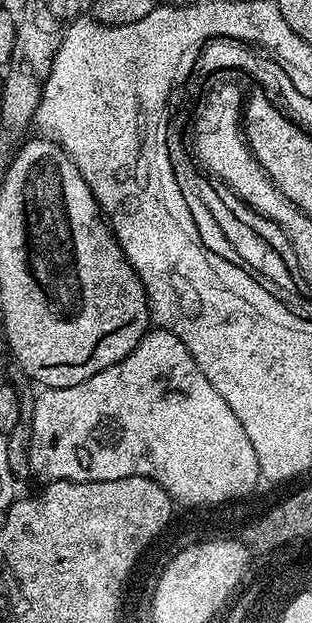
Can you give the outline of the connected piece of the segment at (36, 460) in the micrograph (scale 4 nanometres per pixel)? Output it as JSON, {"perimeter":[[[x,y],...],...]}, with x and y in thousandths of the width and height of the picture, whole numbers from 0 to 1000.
{"perimeter":[[[497,525],[468,535],[468,541],[429,557],[385,581],[321,594],[321,600],[295,600],[269,613],[244,613],[244,620],[202,623],[154,623],[119,631],[112,645],[112,669],[103,679],[103,706],[96,722],[96,750],[106,762],[147,764],[151,772],[167,770],[369,770],[413,764],[458,764],[462,767],[519,770],[532,783],[545,783],[545,795],[567,796],[583,804],[641,806],[647,803],[718,803],[731,809],[756,806],[772,796],[788,796],[833,772],[827,737],[821,722],[808,722],[808,709],[795,709],[795,697],[782,697],[782,684],[769,684],[769,671],[744,665],[744,657],[705,632],[692,632],[692,620],[654,607],[654,594],[628,587],[628,575],[603,568],[603,555],[564,543],[564,536],[529,533],[526,528]]]}

